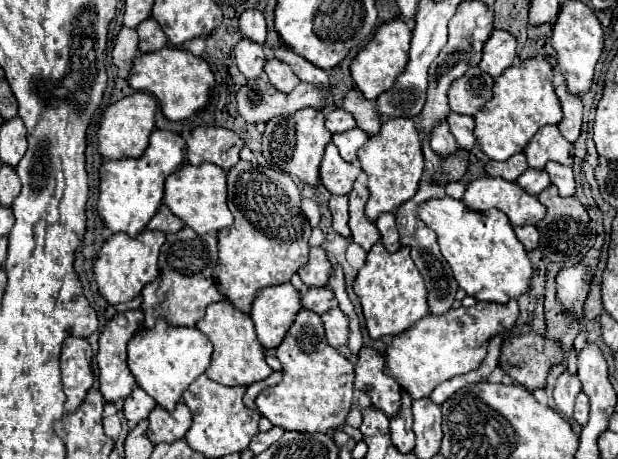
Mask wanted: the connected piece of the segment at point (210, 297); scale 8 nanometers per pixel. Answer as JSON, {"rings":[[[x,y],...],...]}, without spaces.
{"rings":[[[184,226],[180,232],[166,236],[166,242],[160,248],[160,274],[154,282],[142,288],[146,328],[152,328],[158,318],[166,318],[174,326],[194,326],[202,320],[206,306],[222,300],[222,294],[214,282],[216,264],[218,248],[214,234],[196,234]]]}

